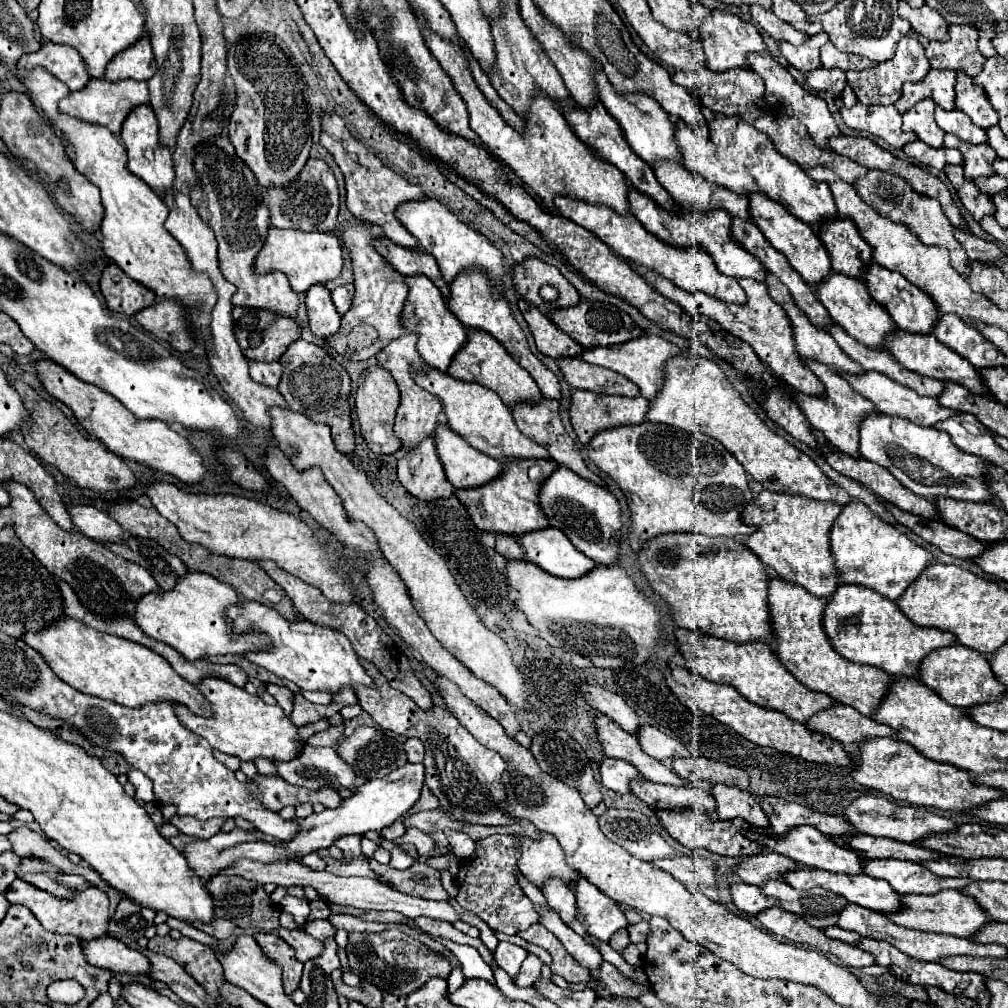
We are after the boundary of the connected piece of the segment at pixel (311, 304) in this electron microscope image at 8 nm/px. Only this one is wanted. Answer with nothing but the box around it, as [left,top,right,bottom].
[306,285,340,339]

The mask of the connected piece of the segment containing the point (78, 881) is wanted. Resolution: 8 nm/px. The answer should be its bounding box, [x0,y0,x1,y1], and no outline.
[56,875,92,889]

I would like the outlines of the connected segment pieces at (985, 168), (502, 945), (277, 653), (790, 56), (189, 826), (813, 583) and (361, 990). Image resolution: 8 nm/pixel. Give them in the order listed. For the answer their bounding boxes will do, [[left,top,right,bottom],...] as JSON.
[[944,135,996,179],[494,941,526,977],[228,601,374,695],[778,31,828,73],[170,815,226,839],[742,491,842,599],[332,969,384,1007]]

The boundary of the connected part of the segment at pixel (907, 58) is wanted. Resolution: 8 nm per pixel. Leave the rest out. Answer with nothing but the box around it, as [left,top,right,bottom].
[845,35,930,105]

